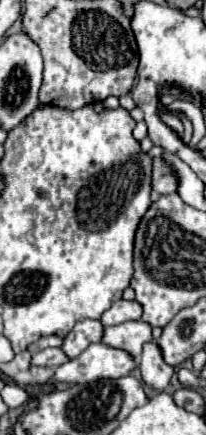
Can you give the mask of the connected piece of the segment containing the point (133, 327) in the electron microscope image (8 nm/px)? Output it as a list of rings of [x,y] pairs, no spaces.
[[[126,321],[122,325],[104,327],[102,343],[128,351],[132,357],[140,357],[142,345],[152,341],[152,327],[144,321]]]

